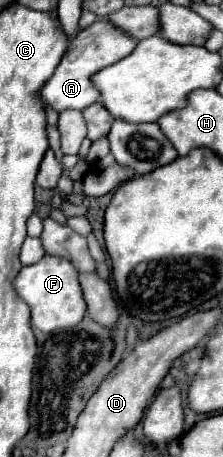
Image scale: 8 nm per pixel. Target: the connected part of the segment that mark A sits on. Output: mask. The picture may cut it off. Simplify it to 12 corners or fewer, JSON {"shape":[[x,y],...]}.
{"shape":[[107,17],[83,29],[65,51],[41,99],[87,109],[99,99],[93,75],[137,39]]}

